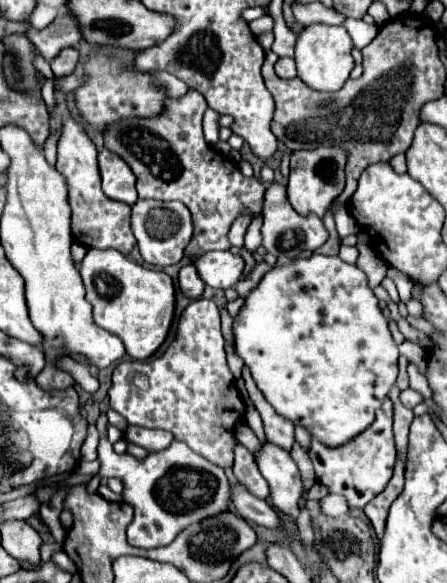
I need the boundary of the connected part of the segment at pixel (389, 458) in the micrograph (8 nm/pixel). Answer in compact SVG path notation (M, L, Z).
M389 399L381 405L381 411L377 411L377 419L369 425L369 429L361 431L357 439L349 439L349 443L341 447L325 447L323 443L317 443L317 439L311 439L309 445L309 457L315 467L317 481L329 489L329 493L343 495L347 499L349 509L361 509L365 507L377 493L381 493L391 475L395 465L395 443L393 443L393 405Z

